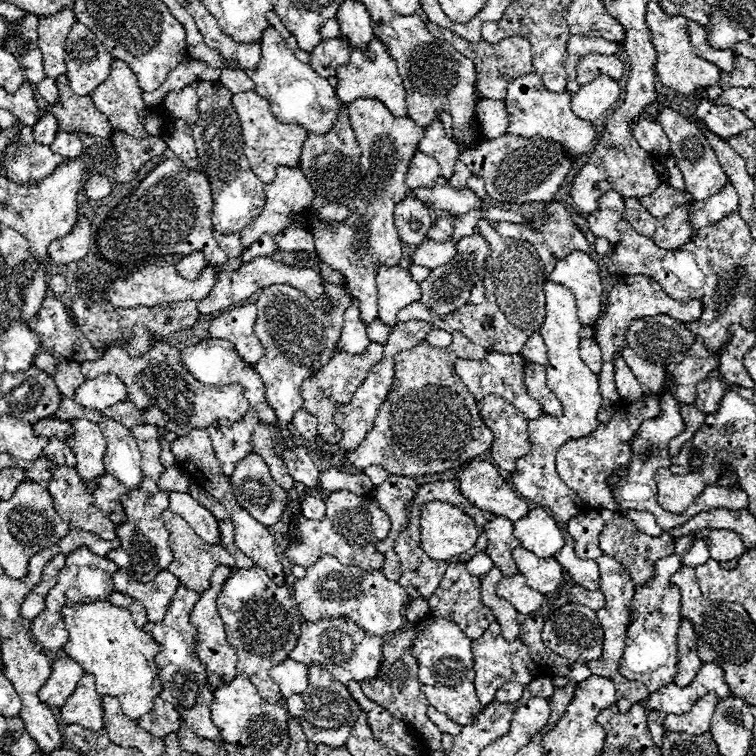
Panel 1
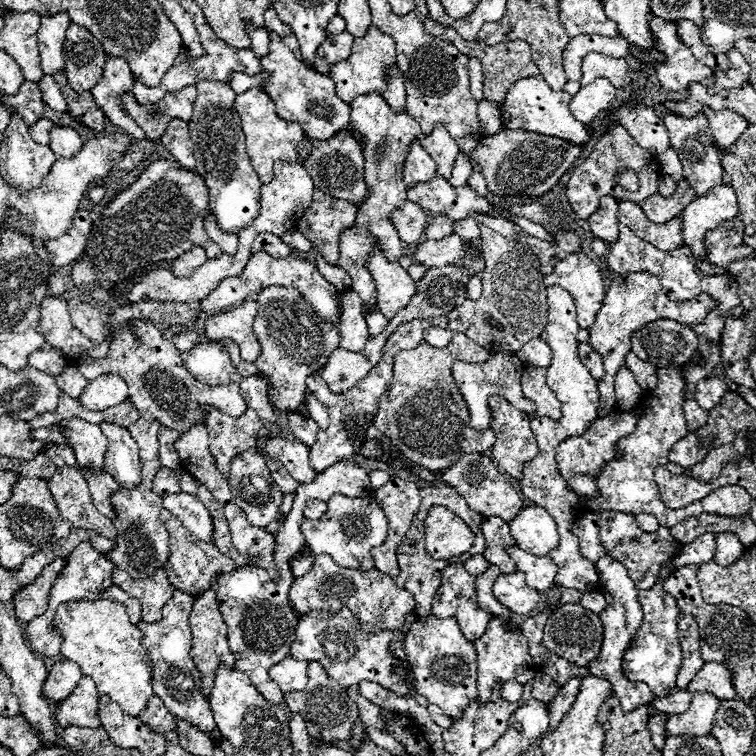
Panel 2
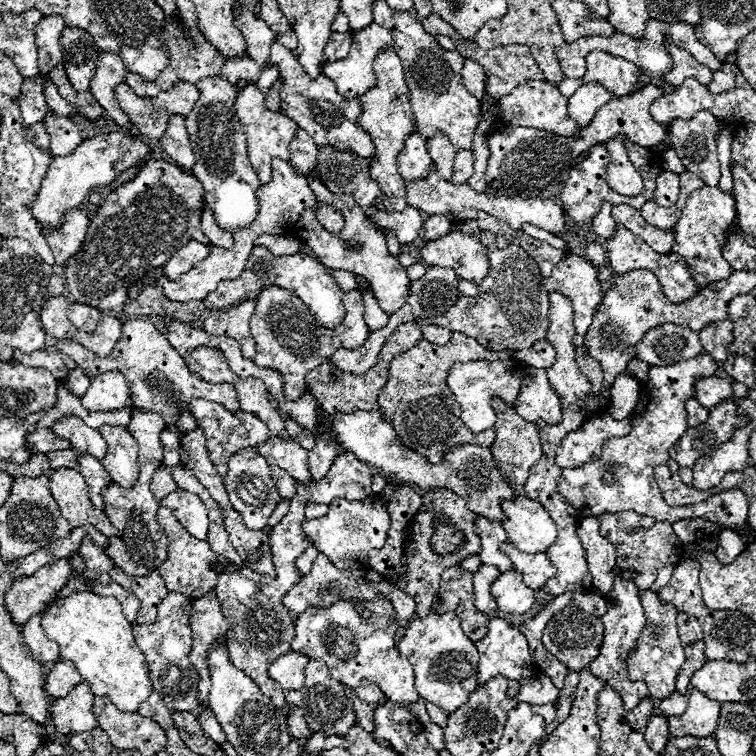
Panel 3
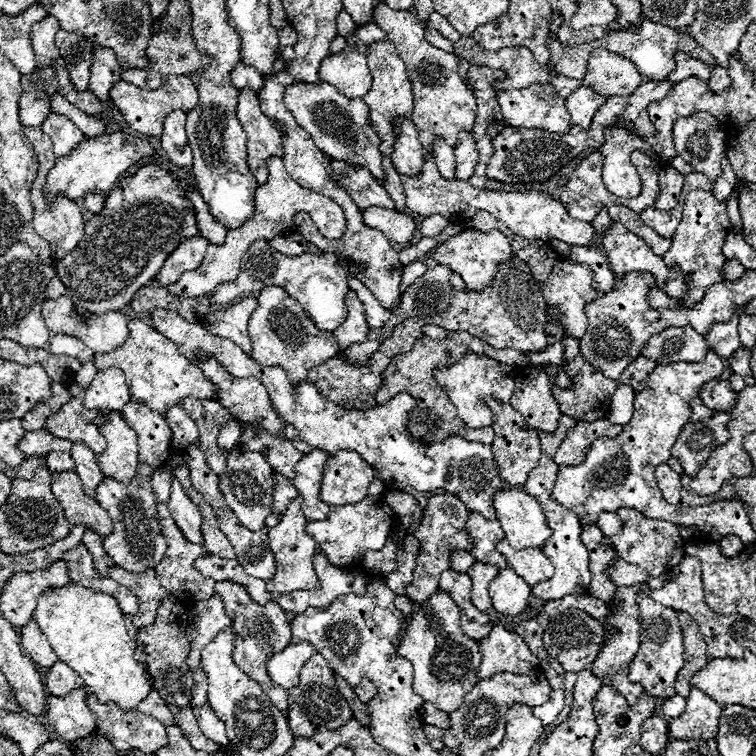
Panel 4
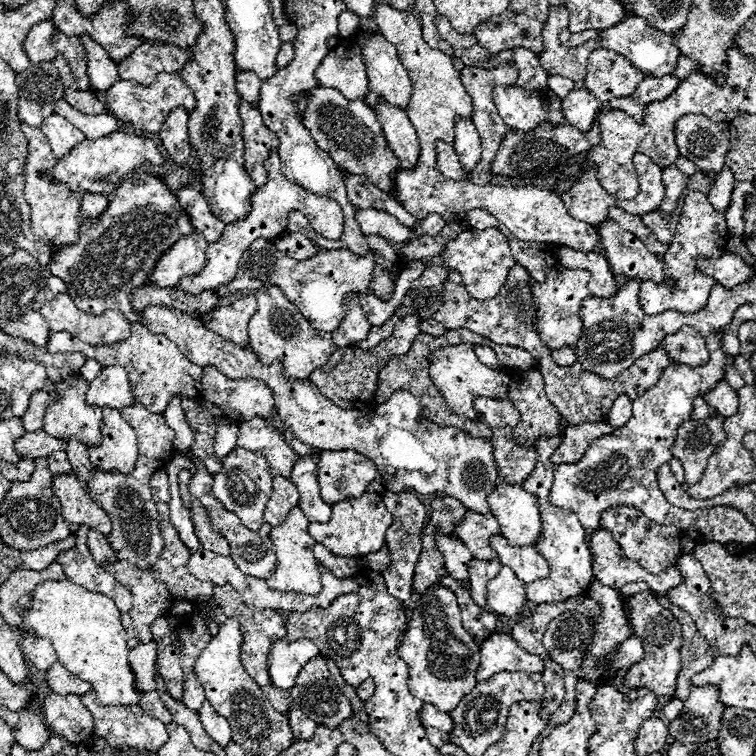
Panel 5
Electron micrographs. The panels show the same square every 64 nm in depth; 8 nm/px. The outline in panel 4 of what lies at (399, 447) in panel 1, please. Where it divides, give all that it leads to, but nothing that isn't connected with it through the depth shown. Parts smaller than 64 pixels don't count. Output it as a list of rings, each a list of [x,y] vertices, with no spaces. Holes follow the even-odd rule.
[[[450,332],[446,336],[444,342],[436,342],[436,340],[430,340],[426,336],[418,338],[414,348],[410,352],[404,352],[404,354],[398,354],[392,358],[392,362],[388,364],[388,368],[384,370],[384,386],[378,390],[376,394],[376,402],[378,404],[386,404],[390,402],[396,394],[400,392],[406,392],[410,394],[416,402],[418,402],[418,408],[412,410],[412,414],[408,414],[408,424],[406,424],[406,430],[412,434],[412,438],[424,442],[424,444],[434,444],[434,442],[442,442],[444,438],[448,436],[464,436],[466,440],[474,440],[474,442],[482,442],[482,444],[492,444],[494,440],[494,430],[490,426],[486,428],[480,428],[480,430],[472,430],[468,428],[456,414],[456,406],[450,402],[446,390],[436,382],[434,378],[434,370],[436,368],[446,368],[448,364],[456,362],[458,358],[464,358],[466,352],[474,352],[474,354],[484,354],[488,358],[494,358],[496,362],[502,362],[502,364],[518,364],[518,366],[528,366],[528,360],[524,356],[522,350],[514,350],[514,348],[502,348],[502,350],[496,350],[492,346],[488,346],[486,342],[480,342],[478,338],[470,336],[468,332]]]

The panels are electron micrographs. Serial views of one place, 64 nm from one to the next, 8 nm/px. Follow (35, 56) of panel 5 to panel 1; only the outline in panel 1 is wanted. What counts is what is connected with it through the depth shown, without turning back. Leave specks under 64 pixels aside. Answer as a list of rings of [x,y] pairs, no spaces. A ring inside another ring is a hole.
[[[64,8],[54,16],[42,16],[38,22],[38,48],[42,52],[44,72],[48,78],[58,78],[60,74],[66,74],[64,42],[74,22],[76,16],[70,8]]]

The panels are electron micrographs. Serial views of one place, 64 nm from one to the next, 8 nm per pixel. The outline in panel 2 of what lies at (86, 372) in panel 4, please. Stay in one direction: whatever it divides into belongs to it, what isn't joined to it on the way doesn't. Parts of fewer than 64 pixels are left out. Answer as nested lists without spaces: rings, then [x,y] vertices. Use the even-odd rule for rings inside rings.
[[[66,366],[66,370],[62,370],[62,374],[56,376],[56,382],[58,382],[58,388],[70,398],[78,398],[88,384],[88,380],[80,374],[76,366]]]

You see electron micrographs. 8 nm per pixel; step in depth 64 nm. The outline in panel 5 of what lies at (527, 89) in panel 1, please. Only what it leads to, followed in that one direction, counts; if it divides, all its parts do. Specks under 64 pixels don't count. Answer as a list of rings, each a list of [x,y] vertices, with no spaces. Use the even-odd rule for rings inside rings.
[[[496,86],[492,98],[508,128],[528,132],[542,122],[564,124],[562,100],[550,88],[520,90],[518,86]]]

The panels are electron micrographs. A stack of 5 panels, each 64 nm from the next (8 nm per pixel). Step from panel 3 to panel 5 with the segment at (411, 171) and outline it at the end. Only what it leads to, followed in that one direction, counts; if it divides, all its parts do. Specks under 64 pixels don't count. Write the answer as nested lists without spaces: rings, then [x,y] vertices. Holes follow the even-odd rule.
[[[380,102],[380,106],[376,106],[376,118],[384,128],[390,150],[400,160],[400,170],[412,170],[418,164],[420,142],[406,112]]]

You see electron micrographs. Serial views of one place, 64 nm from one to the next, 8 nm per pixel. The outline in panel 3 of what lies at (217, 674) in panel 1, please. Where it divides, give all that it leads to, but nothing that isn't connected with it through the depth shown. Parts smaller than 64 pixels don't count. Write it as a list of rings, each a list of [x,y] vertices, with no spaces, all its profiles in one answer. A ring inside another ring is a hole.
[[[214,590],[192,602],[190,630],[192,630],[190,660],[200,674],[198,700],[206,702],[210,694],[210,670],[208,670],[206,652],[218,638],[226,638],[226,630],[228,630],[228,622],[220,610],[220,602]]]

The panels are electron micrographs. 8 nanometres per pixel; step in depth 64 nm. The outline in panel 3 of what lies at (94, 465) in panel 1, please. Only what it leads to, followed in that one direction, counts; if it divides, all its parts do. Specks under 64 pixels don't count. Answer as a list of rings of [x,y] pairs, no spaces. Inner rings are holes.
[[[68,416],[68,418],[56,420],[52,430],[60,438],[68,438],[72,448],[78,454],[92,454],[98,460],[102,460],[106,454],[106,440],[102,438],[100,430],[86,426],[84,420],[78,416]]]

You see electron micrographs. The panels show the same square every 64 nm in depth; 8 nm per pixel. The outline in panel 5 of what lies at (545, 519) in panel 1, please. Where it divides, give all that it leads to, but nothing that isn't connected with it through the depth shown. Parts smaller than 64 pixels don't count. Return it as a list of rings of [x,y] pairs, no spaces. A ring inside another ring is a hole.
[[[498,484],[488,496],[492,516],[500,524],[502,536],[510,546],[536,544],[542,536],[542,520],[536,496],[520,486]]]

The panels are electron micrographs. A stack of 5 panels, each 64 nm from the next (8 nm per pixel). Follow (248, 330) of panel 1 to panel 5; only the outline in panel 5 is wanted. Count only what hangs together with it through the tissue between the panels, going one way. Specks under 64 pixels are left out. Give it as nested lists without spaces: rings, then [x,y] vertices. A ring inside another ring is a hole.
[[[242,296],[230,306],[220,306],[216,310],[210,310],[202,316],[204,326],[208,330],[214,330],[222,338],[228,338],[230,342],[236,342],[238,346],[248,348],[248,322],[256,312],[256,298]]]

